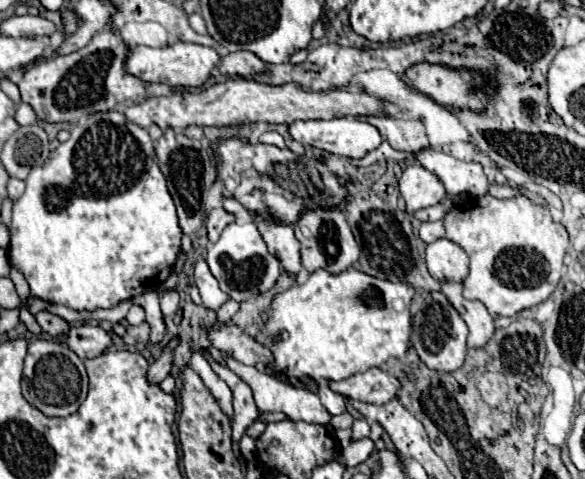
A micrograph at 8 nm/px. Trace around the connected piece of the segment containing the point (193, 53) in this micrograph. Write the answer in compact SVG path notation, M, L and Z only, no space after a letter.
M176 43L168 45L164 49L152 49L152 47L134 47L132 55L126 61L126 71L152 83L166 83L170 87L202 87L218 67L222 55L204 45L196 43Z

